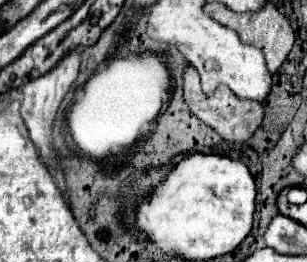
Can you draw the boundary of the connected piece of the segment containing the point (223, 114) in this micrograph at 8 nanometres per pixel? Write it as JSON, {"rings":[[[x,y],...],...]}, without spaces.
{"rings":[[[188,63],[184,73],[182,73],[182,87],[184,87],[184,101],[188,109],[206,125],[210,125],[222,139],[226,141],[246,141],[252,137],[252,133],[258,129],[264,117],[264,107],[262,103],[238,99],[230,89],[218,89],[212,95],[202,93],[200,89],[200,77],[194,71],[194,67]]]}

